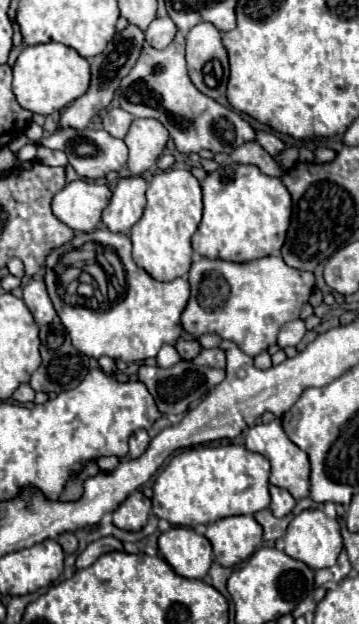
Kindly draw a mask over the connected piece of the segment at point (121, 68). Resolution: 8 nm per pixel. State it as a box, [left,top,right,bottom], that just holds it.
[58,26,144,130]

